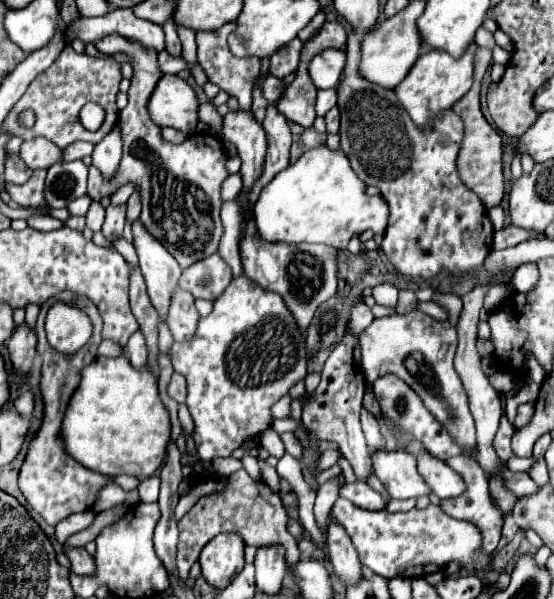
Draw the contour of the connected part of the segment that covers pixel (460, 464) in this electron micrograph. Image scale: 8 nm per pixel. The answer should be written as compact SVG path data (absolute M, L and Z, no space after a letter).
M461 455L461 457L451 457L451 459L447 461L447 465L451 465L457 473L463 475L465 485L467 485L467 491L465 491L463 497L455 497L455 499L441 501L441 509L447 511L451 517L457 517L457 519L471 519L471 523L475 523L475 525L479 527L479 531L481 531L481 537L483 537L481 549L483 549L483 553L493 553L495 547L497 547L497 543L499 543L499 539L501 539L503 513L501 513L501 509L495 505L495 501L493 501L493 497L491 497L489 481L487 481L483 469L479 467L479 463L477 463L475 459L465 457L465 455Z

